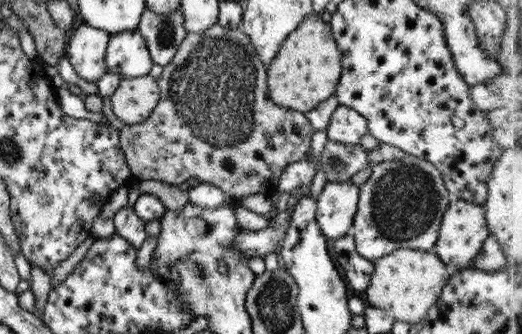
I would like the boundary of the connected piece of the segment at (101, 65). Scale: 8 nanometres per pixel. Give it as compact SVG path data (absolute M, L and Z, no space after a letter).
M78 21L69 33L66 56L80 78L97 83L106 72L105 56L110 34L83 21L80 24Z

